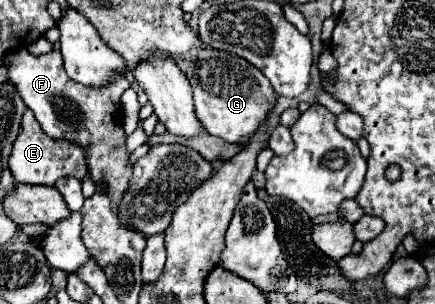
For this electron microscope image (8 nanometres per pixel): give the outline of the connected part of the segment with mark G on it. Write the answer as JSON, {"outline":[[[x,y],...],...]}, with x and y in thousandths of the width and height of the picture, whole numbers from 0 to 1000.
{"outline":[[[462,158],[453,171],[453,197],[425,224],[425,250],[444,289],[453,395],[485,447],[499,447],[526,474],[549,474],[577,447],[632,349],[637,316],[618,263],[568,197],[526,171]]]}

